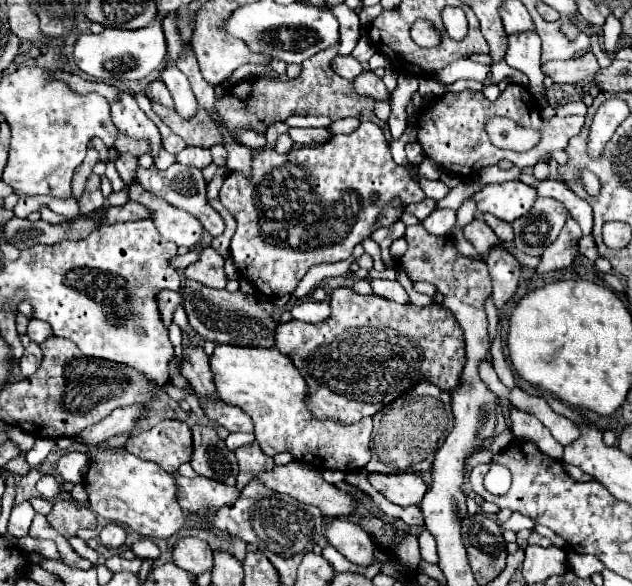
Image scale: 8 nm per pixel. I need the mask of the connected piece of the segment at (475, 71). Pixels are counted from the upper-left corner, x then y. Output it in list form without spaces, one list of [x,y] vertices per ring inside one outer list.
[[[459,59],[435,73],[435,77],[445,84],[452,84],[460,79],[473,79],[483,83],[489,77],[489,65],[481,65],[471,59]]]

